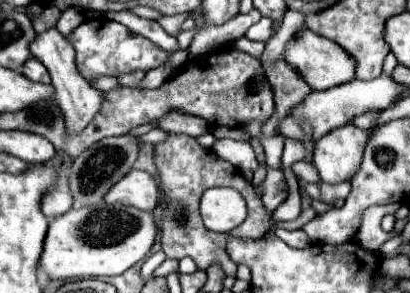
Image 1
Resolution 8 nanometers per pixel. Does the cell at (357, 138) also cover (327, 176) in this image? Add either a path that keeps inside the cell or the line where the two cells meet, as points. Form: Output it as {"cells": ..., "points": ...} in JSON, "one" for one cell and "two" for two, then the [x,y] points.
{"cells":"one","points":[[336,156]]}

